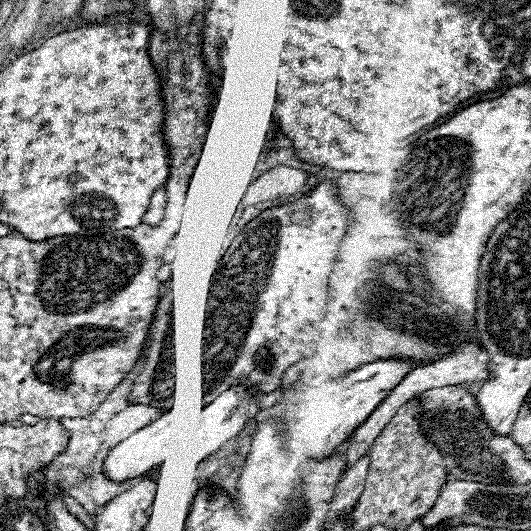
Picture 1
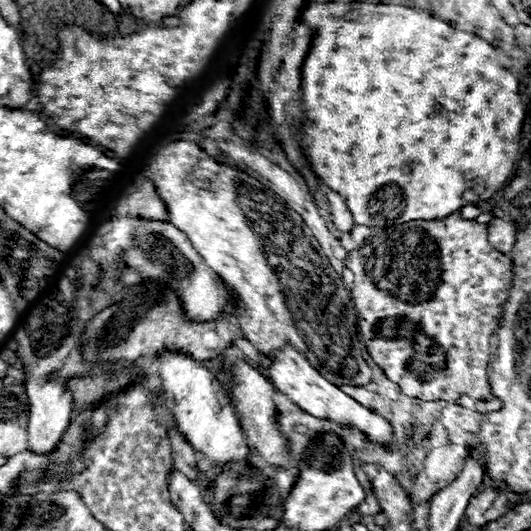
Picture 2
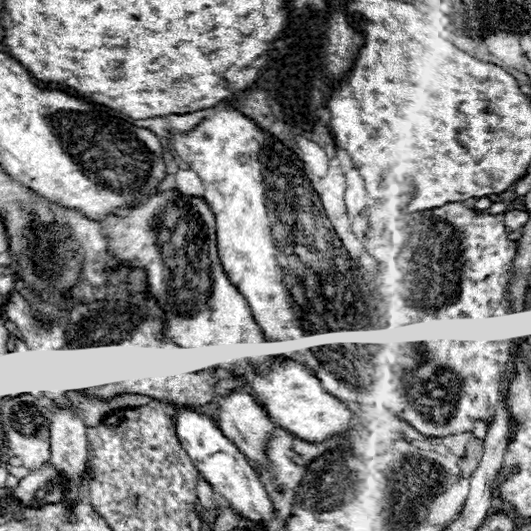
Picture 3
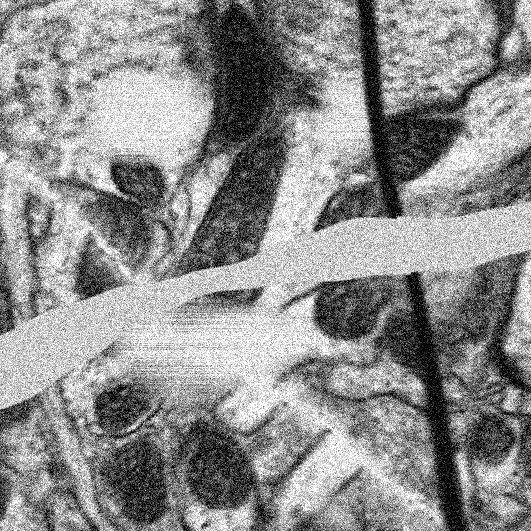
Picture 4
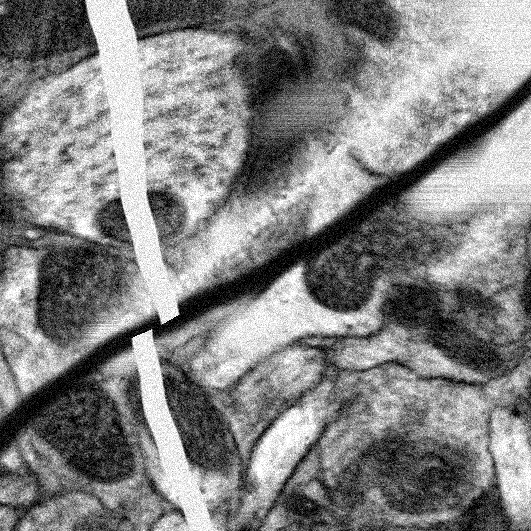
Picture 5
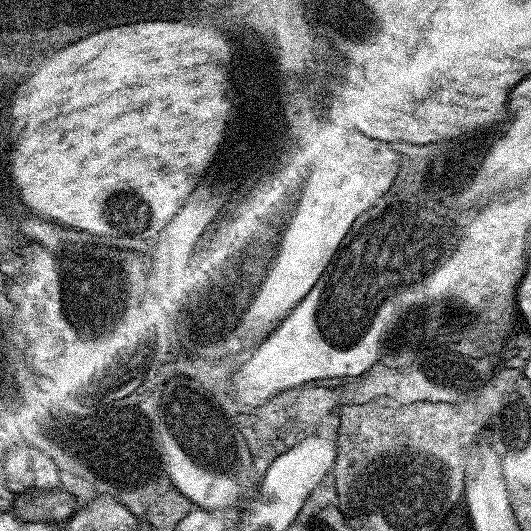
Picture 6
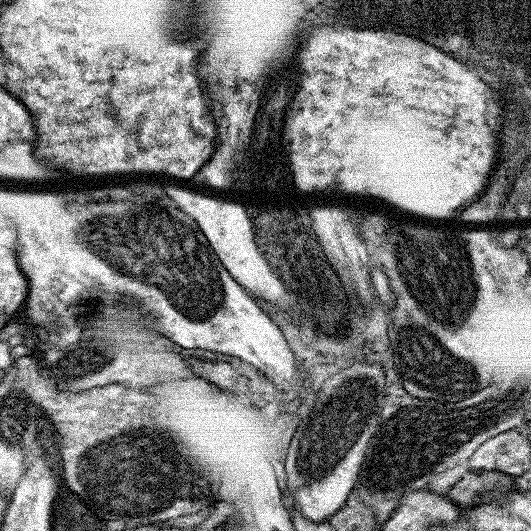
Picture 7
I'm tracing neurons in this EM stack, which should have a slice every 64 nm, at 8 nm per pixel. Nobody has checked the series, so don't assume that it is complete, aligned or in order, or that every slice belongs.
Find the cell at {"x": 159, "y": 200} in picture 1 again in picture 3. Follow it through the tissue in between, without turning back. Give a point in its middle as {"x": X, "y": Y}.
{"x": 354, "y": 196}

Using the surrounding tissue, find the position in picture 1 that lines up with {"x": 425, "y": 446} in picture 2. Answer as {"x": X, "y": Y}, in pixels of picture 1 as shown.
{"x": 79, "y": 461}

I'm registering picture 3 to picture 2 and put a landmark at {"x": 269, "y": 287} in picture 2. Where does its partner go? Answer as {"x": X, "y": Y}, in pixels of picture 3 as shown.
{"x": 279, "y": 298}

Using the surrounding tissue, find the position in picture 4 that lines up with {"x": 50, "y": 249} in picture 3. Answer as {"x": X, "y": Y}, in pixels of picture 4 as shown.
{"x": 462, "y": 310}

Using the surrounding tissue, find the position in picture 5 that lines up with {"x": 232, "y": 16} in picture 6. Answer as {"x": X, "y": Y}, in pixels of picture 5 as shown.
{"x": 260, "y": 17}

